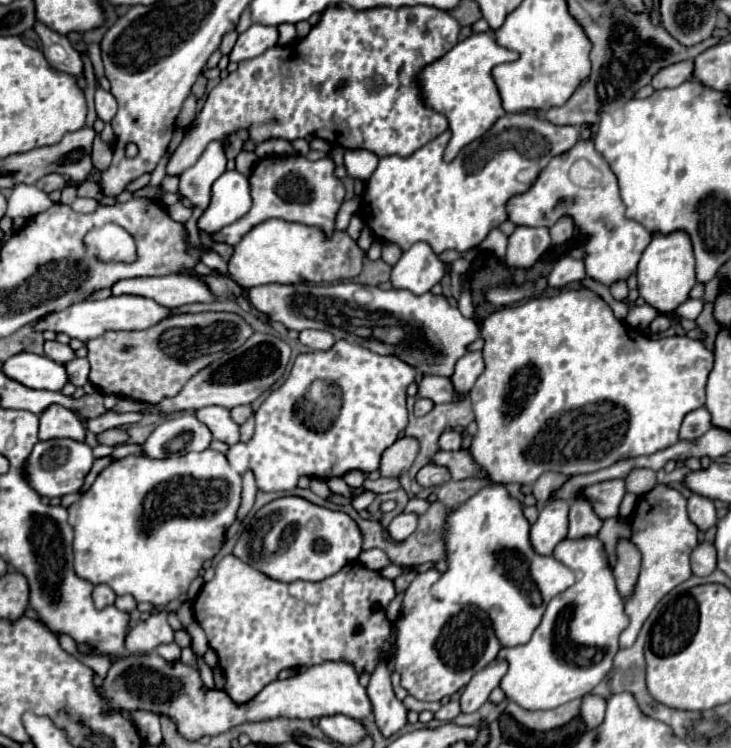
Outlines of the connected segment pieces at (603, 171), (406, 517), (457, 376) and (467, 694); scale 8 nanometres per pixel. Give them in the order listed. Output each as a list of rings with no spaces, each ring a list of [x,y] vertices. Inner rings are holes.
[[[579,140],[567,154],[555,156],[529,186],[527,192],[509,198],[507,218],[515,226],[547,226],[551,228],[563,214],[575,218],[575,226],[587,236],[585,270],[587,276],[609,286],[615,280],[627,280],[637,270],[637,262],[651,242],[651,234],[635,220],[625,218],[625,206],[619,198],[615,174],[591,140]]]
[[[399,514],[387,526],[387,532],[393,540],[405,540],[417,528],[417,514]]]
[[[475,350],[475,352],[467,352],[455,366],[455,374],[451,376],[455,388],[459,392],[469,392],[471,386],[475,384],[475,380],[479,378],[479,374],[485,370],[485,362],[483,362],[483,352]]]
[[[493,660],[491,664],[481,668],[461,694],[461,712],[475,712],[479,706],[483,706],[491,690],[499,686],[505,672],[507,672],[505,660]]]

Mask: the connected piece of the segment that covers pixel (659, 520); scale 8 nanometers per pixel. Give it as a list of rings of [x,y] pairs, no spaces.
[[[657,484],[651,492],[647,492],[631,518],[631,542],[641,552],[641,574],[635,588],[635,594],[625,602],[625,612],[629,616],[629,626],[623,630],[619,644],[621,648],[633,646],[641,626],[657,606],[657,602],[669,594],[675,586],[683,584],[691,576],[689,556],[699,542],[699,530],[687,516],[687,500],[673,488]]]

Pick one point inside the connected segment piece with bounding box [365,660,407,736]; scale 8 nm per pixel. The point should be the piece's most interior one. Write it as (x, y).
(390, 714)

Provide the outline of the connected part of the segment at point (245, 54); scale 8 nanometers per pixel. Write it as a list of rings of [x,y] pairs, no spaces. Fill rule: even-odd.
[[[253,24],[247,32],[243,32],[233,48],[233,52],[229,54],[231,62],[241,62],[241,60],[249,60],[255,58],[259,54],[263,54],[267,48],[277,46],[279,42],[279,30],[277,26],[263,26],[263,24]]]

